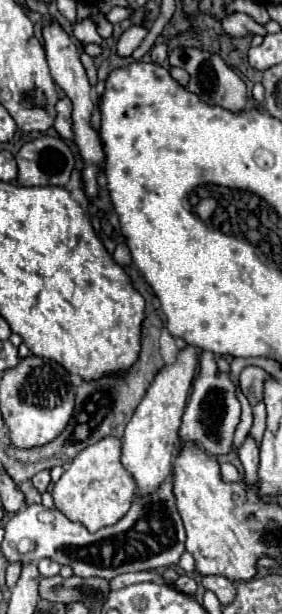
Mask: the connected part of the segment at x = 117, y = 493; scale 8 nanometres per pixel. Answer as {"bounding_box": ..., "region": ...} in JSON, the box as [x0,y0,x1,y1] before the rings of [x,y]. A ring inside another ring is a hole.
{"bounding_box":[53,436,135,532],"region":[[[107,436],[97,444],[81,450],[63,472],[63,476],[53,484],[55,508],[63,512],[69,520],[81,522],[89,532],[117,524],[131,508],[135,496],[135,482],[127,476],[121,464],[121,440]]]}

